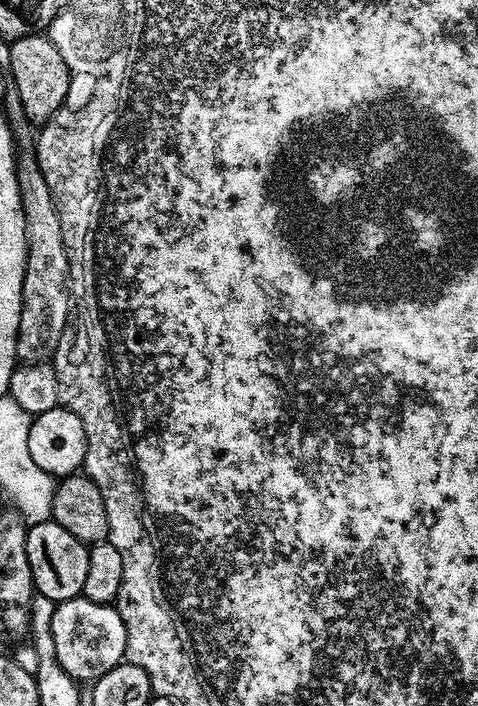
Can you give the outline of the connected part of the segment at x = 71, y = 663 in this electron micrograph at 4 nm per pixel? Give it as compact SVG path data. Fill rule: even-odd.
M83 598L59 601L52 619L52 633L56 661L77 682L98 680L125 659L126 628L111 603L99 604Z

